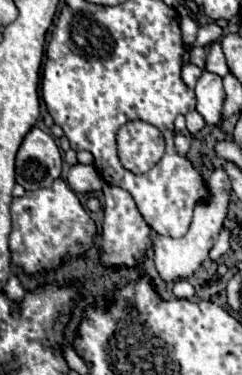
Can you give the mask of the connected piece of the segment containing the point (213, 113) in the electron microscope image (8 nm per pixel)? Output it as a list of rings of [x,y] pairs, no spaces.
[[[204,71],[198,79],[194,93],[196,93],[196,111],[204,117],[206,125],[218,125],[222,121],[222,103],[226,99],[222,77]]]

